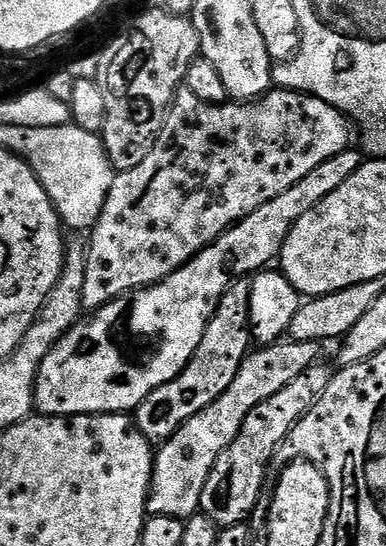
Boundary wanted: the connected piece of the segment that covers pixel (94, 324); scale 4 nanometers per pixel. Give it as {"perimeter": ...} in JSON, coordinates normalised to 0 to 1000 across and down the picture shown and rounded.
{"perimeter":[[[925,269],[896,271],[881,282],[860,282],[819,311],[806,311],[767,333],[736,355],[715,355],[705,370],[684,370],[653,392],[588,418],[570,436],[552,440],[539,452],[518,458],[466,495],[456,495],[412,520],[381,527],[355,527],[326,542],[313,542],[236,570],[220,582],[205,584],[168,612],[124,641],[114,663],[104,663],[104,678],[88,701],[88,745],[104,762],[267,762],[282,755],[308,758],[345,756],[394,722],[399,711],[446,700],[487,670],[497,648],[508,648],[508,634],[518,634],[518,619],[528,619],[528,604],[539,590],[560,575],[580,538],[598,520],[619,509],[666,502],[723,474],[731,452],[767,407],[819,370],[839,370],[870,341],[902,333],[922,311],[933,311],[943,286]]]}

